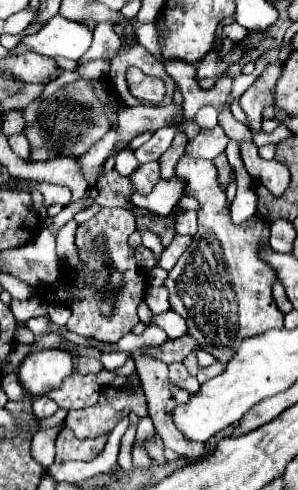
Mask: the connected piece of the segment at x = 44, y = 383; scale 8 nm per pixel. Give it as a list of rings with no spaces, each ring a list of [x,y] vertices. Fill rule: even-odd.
[[[42,350],[26,356],[18,368],[20,384],[34,396],[60,388],[60,384],[74,372],[72,354],[66,350]]]

